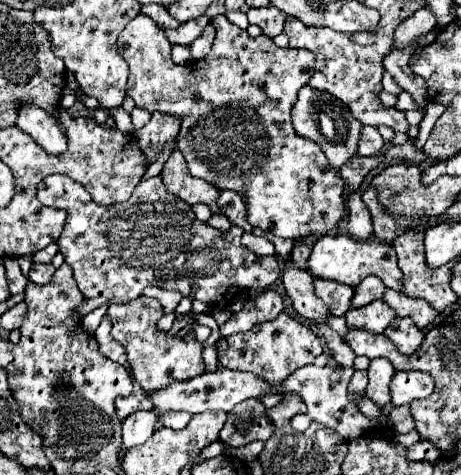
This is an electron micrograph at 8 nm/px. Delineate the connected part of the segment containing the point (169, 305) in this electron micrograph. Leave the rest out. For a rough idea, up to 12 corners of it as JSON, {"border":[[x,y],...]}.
{"border":[[144,288],[144,296],[156,298],[166,312],[182,300],[180,292]]}

